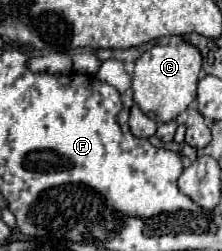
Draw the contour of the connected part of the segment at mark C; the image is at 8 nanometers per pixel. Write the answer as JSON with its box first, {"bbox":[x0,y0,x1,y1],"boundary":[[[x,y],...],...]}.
{"bbox":[133,42,201,122],"boundary":[[[191,42],[181,44],[155,44],[145,50],[135,62],[133,72],[133,98],[143,114],[149,114],[157,122],[175,120],[197,98],[197,82],[201,72],[201,52]]]}

